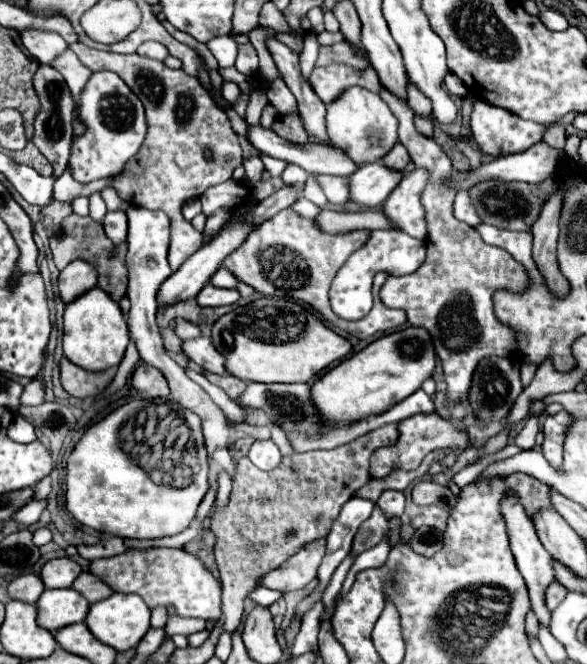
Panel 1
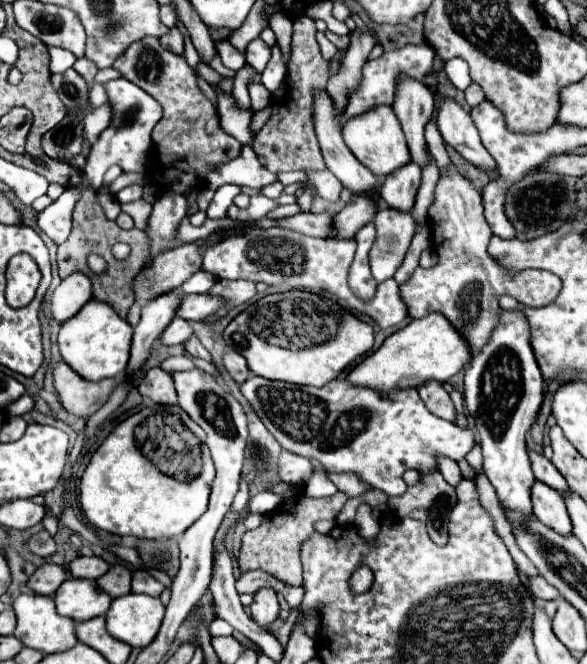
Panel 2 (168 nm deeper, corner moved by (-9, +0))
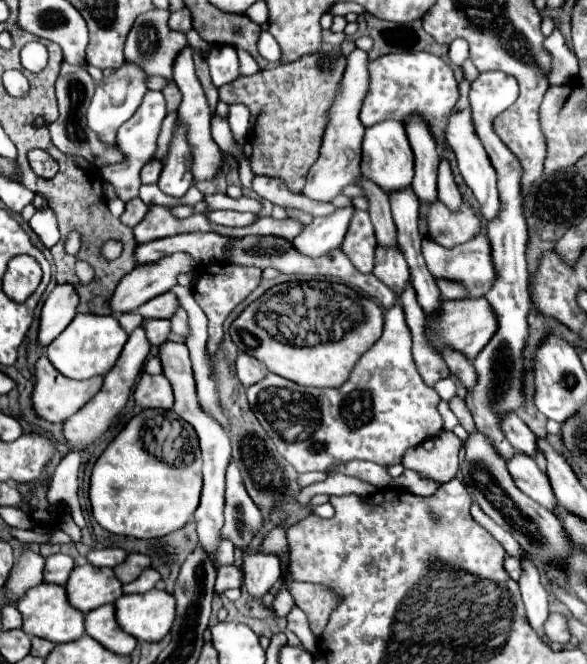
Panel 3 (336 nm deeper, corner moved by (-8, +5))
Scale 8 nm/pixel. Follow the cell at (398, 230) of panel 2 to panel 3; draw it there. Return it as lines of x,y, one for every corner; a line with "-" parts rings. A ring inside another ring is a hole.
376,248
376,266
374,276
384,282
392,292
398,296
398,304
394,308
386,310
386,322
384,322
384,334
382,338
370,348
352,370
346,384
340,388
306,388
298,386
292,380
286,380
278,374
268,374
264,380
248,388
248,402
252,412
256,414
258,422
266,430
266,434
274,440
278,452
300,472
328,472
336,468
338,464
350,462
350,460
370,460
380,466
392,466
402,462
402,454
422,444
428,438
434,438
442,432
442,418
436,410
440,396
434,388
426,386
422,376
416,370
414,358
412,358
412,334
404,318
404,310
400,304
400,294
406,290
410,282
410,272
406,266
406,260
402,258
400,248

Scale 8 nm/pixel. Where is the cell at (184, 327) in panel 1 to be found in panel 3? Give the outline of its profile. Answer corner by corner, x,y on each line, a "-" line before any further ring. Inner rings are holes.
144,320
142,328
146,330
146,338
150,340
150,344
158,346
158,344
166,342
166,338
168,338
170,320

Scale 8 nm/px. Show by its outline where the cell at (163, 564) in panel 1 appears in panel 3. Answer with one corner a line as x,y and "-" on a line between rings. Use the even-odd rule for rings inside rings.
146,568
134,582
124,584
126,594
136,594
136,592
148,592
154,588
154,584
160,580
160,574
154,568

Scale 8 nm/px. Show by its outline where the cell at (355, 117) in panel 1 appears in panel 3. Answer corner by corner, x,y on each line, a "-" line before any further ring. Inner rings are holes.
384,120
384,122
378,122
372,128
366,128
364,142
362,142
360,172
362,172
362,176
366,180
380,186
386,194
404,190
404,188
408,188
412,184
412,178
414,178
414,154
412,154
406,130
404,130
404,126
400,122

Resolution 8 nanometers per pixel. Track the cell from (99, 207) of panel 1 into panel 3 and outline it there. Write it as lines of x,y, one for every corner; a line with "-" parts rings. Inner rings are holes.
124,62
118,70
114,70
110,76
102,78
102,82
96,84
94,98
86,112
86,120
88,120
88,126
94,132
98,132
104,142
108,142
108,144
114,142
118,128
136,112
144,94
148,92
148,86
146,86
148,78
150,76
146,76
146,72
142,72
142,68
138,68
138,64

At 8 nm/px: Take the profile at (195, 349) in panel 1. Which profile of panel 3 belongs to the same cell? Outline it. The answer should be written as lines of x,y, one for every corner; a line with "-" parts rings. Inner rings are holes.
240,352
238,360
236,360
236,374
244,386
250,386
250,384
256,384
258,380
262,380
268,374
268,368
264,368
264,364
258,362
254,356

